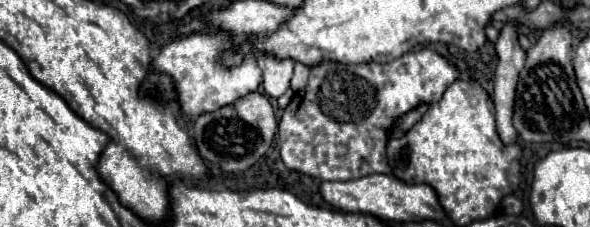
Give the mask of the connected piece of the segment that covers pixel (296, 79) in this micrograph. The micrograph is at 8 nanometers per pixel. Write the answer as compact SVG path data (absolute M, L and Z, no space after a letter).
M298 62L296 68L294 68L294 76L292 76L292 90L294 90L294 92L298 92L300 88L306 86L306 82L308 82L308 74L310 74L310 68L308 68L306 64Z

